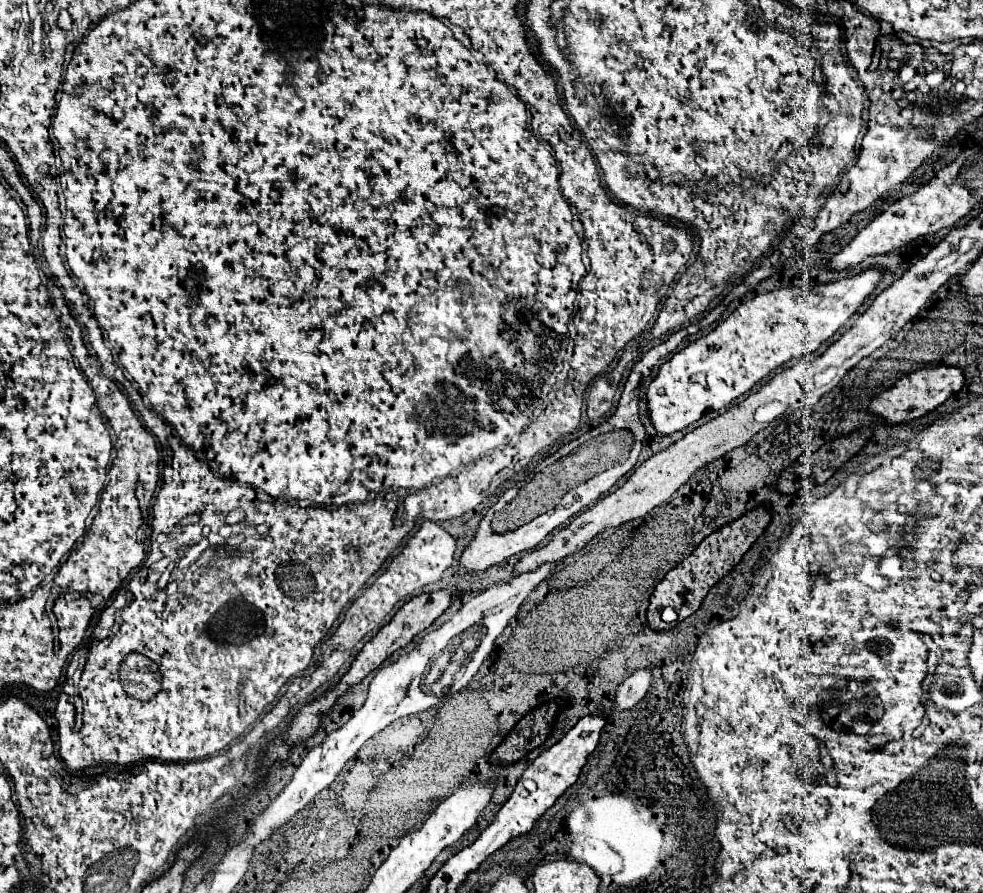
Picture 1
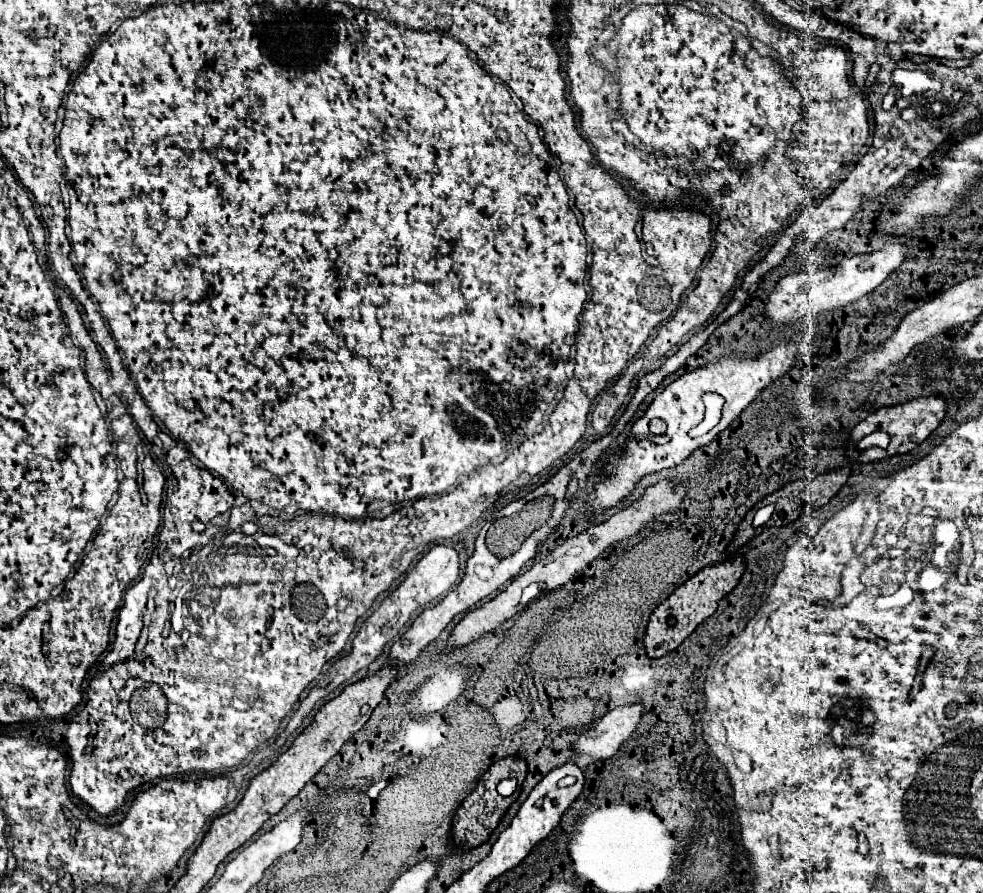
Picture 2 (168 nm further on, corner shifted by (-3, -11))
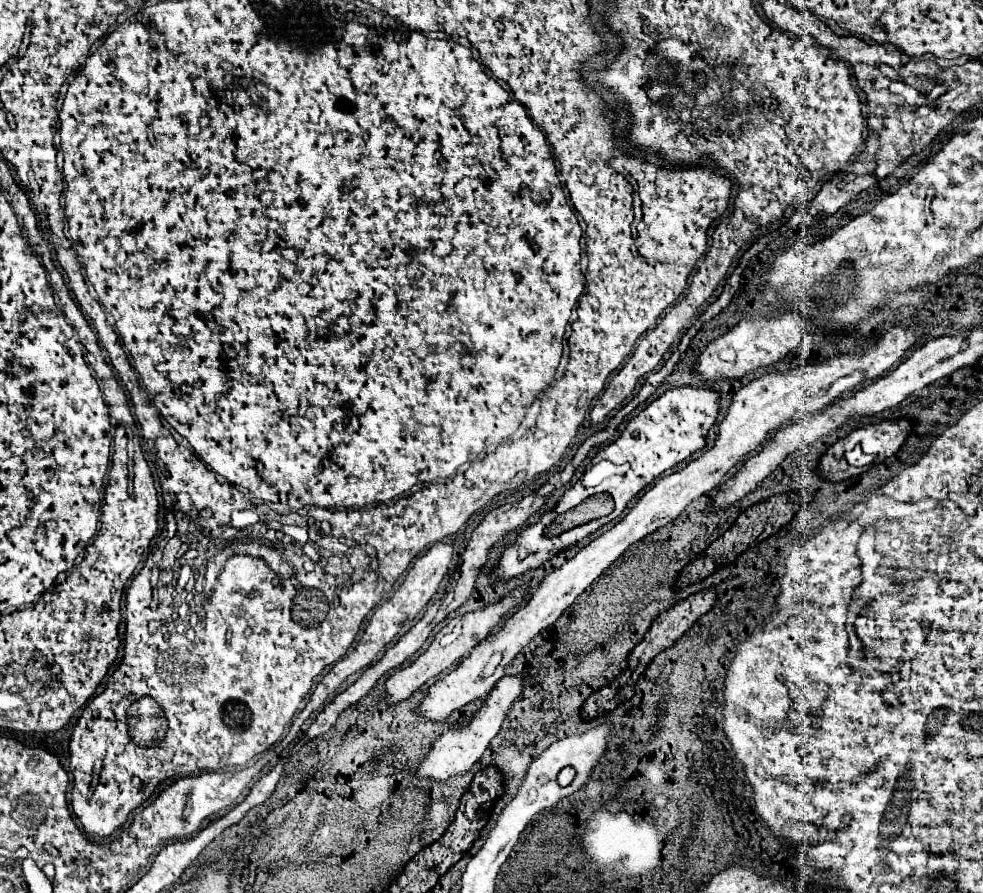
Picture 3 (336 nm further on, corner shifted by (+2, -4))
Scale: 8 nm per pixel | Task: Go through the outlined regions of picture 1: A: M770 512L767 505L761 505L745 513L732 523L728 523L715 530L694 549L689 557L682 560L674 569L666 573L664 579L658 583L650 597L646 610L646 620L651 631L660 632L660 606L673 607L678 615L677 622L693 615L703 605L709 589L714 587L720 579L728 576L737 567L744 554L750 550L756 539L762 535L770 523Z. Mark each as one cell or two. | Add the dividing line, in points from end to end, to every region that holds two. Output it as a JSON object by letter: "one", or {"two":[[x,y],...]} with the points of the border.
{"A":"one"}

